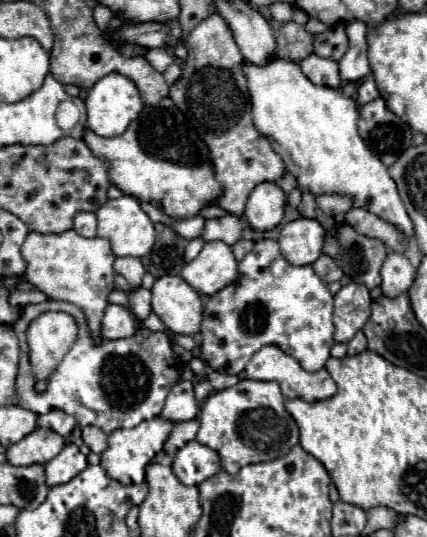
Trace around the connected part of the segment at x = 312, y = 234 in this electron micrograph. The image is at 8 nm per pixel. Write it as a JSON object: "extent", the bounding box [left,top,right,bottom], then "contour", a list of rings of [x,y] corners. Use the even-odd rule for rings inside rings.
{"extent":[279,218,325,266],"contour":[[[297,218],[281,228],[279,246],[281,254],[293,266],[313,264],[321,256],[325,230],[317,220]]]}

